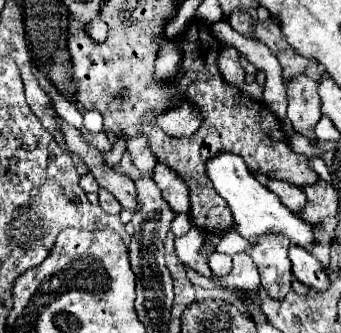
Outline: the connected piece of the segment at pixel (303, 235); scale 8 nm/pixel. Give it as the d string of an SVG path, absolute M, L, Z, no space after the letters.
M218 152L216 156L212 156L206 162L206 174L214 186L214 190L226 200L228 208L232 210L232 218L234 218L234 230L250 240L250 238L260 238L266 232L276 232L282 236L288 236L292 240L292 244L302 246L306 250L312 250L314 246L314 230L308 222L304 222L302 218L298 218L292 210L288 210L280 198L276 198L272 192L268 192L268 188L264 188L248 170L246 162L242 160L242 156L236 156L232 152Z

